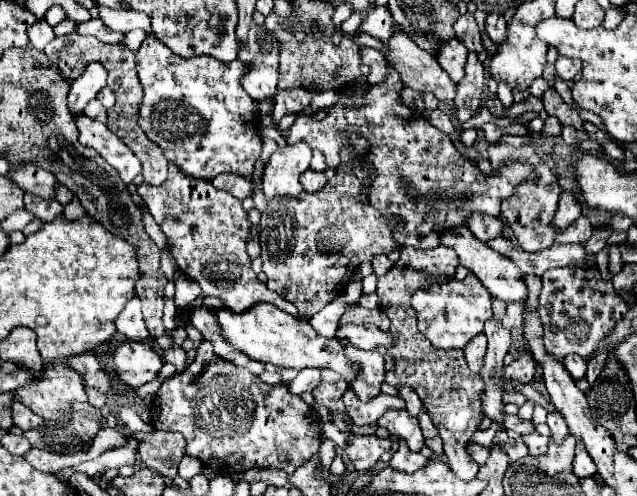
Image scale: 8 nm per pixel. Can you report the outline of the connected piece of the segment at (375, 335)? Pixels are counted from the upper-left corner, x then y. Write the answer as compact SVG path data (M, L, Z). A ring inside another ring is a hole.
M341 324L335 332L337 340L345 340L349 342L353 348L361 348L361 350L373 350L377 346L391 346L391 334L389 332L381 332L375 324Z

